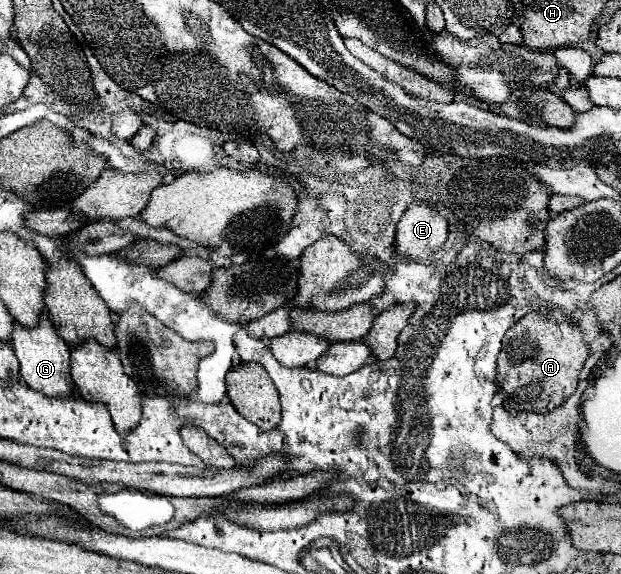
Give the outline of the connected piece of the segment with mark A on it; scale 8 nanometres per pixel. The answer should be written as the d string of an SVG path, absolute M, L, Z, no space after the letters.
M559 310L553 314L525 314L503 336L503 348L497 358L497 382L505 394L503 406L509 414L541 412L547 414L561 406L577 388L577 376L589 356L581 330Z

